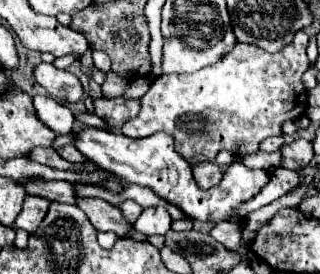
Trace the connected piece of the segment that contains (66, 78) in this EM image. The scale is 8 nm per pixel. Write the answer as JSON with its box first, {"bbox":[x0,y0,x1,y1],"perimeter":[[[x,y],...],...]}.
{"bbox":[34,64,86,102],"perimeter":[[[38,64],[34,70],[34,76],[38,84],[42,84],[52,98],[66,100],[66,102],[78,102],[86,98],[86,92],[80,84],[80,80],[70,74],[68,70],[60,70],[54,64]]]}

